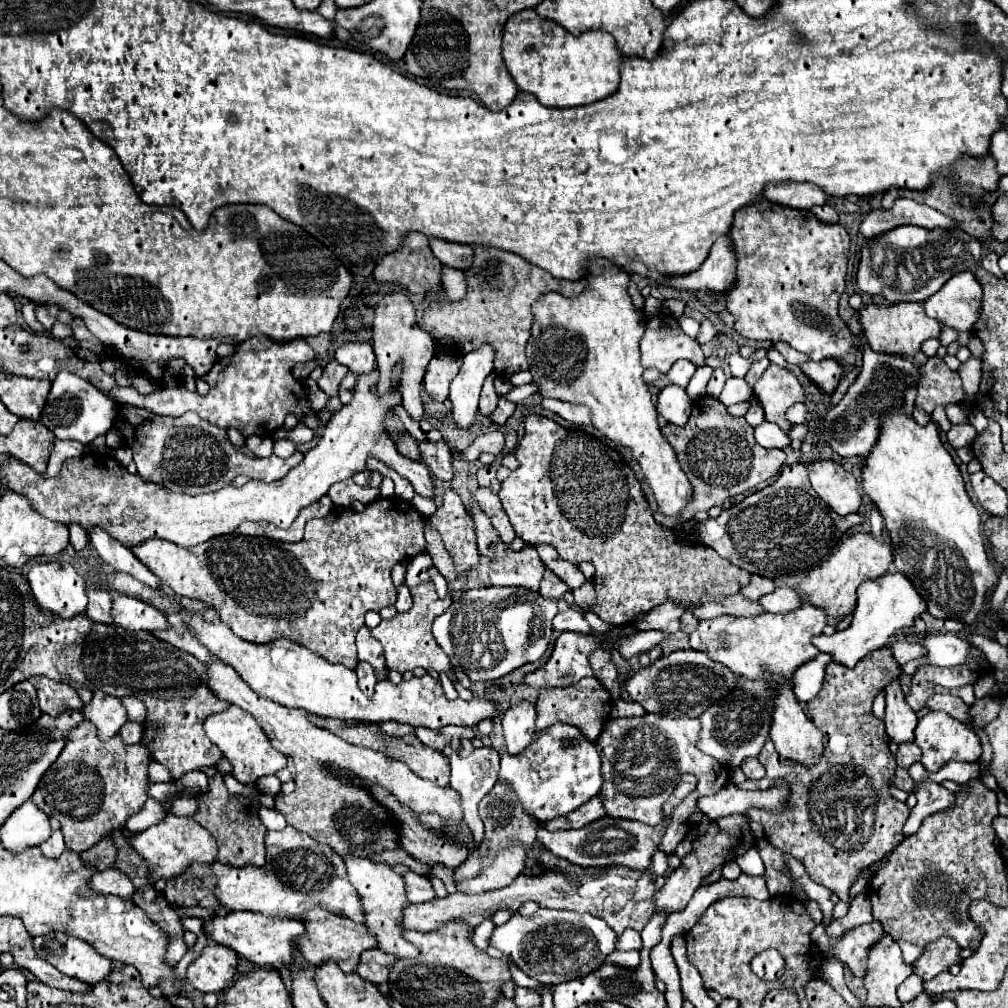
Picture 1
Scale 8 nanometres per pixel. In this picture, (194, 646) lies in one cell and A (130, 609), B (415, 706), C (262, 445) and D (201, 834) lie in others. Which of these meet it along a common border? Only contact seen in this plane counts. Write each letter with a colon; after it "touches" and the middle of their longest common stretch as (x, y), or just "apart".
A: touches (165, 628)
B: touches (197, 638)
C: apart
D: apart

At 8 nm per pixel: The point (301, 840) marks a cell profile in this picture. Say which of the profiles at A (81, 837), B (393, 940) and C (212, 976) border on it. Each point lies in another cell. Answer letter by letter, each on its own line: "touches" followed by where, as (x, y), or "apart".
A: apart
B: touches (354, 888)
C: apart

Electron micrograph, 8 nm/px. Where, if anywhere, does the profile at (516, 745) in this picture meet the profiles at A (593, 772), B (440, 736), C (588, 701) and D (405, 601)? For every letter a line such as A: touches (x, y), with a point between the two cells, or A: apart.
A: touches (518, 753)
B: apart
C: touches (534, 723)
D: apart

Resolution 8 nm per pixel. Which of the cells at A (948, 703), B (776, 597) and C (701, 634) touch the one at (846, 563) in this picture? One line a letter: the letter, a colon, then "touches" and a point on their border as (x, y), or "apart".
A: apart
B: touches (797, 594)
C: touches (818, 607)

